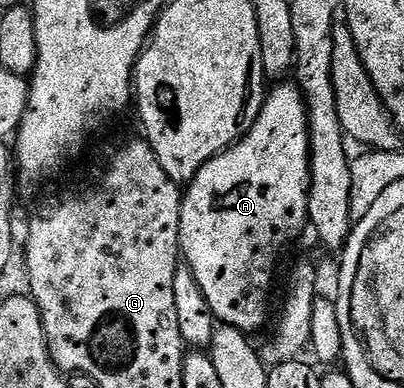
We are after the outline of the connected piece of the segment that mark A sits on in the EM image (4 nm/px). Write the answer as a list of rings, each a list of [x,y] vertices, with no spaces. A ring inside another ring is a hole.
[[[276,83],[276,85],[267,90],[266,96],[264,98],[264,105],[260,109],[260,114],[258,119],[250,127],[250,131],[245,133],[235,145],[231,145],[228,149],[224,149],[220,152],[214,159],[210,159],[204,166],[198,171],[198,175],[194,175],[194,179],[189,181],[186,188],[182,193],[182,211],[180,212],[180,252],[182,254],[183,260],[189,267],[194,271],[194,279],[198,279],[198,287],[202,287],[202,295],[206,295],[206,303],[210,303],[210,311],[214,311],[217,322],[220,325],[233,325],[236,329],[242,329],[245,333],[252,335],[255,334],[255,329],[260,329],[268,321],[268,300],[272,297],[272,280],[276,277],[276,264],[280,261],[280,252],[299,235],[303,229],[307,230],[309,228],[308,223],[308,188],[310,187],[310,147],[308,146],[308,108],[304,102],[304,97],[300,94],[300,86],[295,83],[289,83],[289,85],[280,85],[284,83]]]

